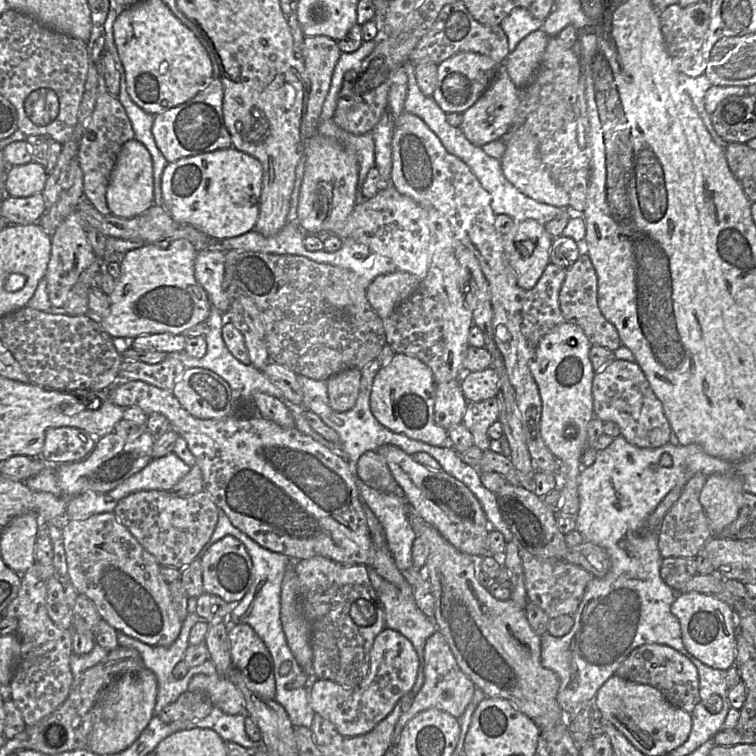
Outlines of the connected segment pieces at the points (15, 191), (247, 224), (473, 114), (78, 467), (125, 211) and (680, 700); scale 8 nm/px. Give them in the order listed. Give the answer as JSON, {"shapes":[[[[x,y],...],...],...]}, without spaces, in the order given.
{"shapes":[[[[36,162],[11,166],[8,169],[6,193],[11,197],[29,197],[42,193],[48,175],[45,168]]],[[[232,146],[168,163],[162,174],[163,205],[175,221],[192,225],[213,240],[222,241],[254,230],[262,185],[261,162]]],[[[505,64],[498,66],[495,77],[484,94],[463,115],[462,132],[475,146],[484,145],[501,139],[513,125],[517,109],[520,105],[521,92],[509,76]]],[[[145,430],[131,441],[125,441],[115,432],[98,438],[94,450],[83,460],[60,464],[56,469],[58,486],[64,497],[73,497],[87,491],[105,493],[143,469],[153,458],[155,437]]],[[[136,138],[127,141],[118,154],[107,189],[107,205],[112,215],[125,218],[139,216],[154,205],[152,156]]],[[[652,643],[635,648],[619,666],[615,675],[653,686],[668,702],[689,713],[700,701],[699,676],[696,667],[687,657],[666,645]]]]}

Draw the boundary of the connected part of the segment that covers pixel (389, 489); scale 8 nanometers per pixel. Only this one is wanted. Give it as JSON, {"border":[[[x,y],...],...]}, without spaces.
{"border":[[[377,451],[364,452],[357,461],[357,475],[368,486],[386,493],[403,496],[387,464]]]}

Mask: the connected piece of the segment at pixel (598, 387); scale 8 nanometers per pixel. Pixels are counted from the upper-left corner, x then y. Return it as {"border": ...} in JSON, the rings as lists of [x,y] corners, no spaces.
{"border":[[[615,358],[595,372],[592,382],[594,417],[603,422],[612,421],[620,428],[627,442],[640,448],[657,448],[669,442],[670,424],[662,403],[654,394],[643,371],[636,362]]]}

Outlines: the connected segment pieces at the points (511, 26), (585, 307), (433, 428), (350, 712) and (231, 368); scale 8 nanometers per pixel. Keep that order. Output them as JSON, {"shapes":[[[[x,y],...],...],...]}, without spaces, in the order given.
{"shapes":[[[[515,8],[501,23],[508,38],[509,53],[534,31],[542,30],[543,20],[534,17],[526,8]]],[[[585,249],[574,263],[566,269],[565,280],[559,293],[559,306],[565,321],[577,324],[588,338],[591,345],[599,345],[611,351],[622,343],[615,326],[602,315],[597,302],[597,276]]],[[[394,353],[374,377],[370,410],[377,421],[390,431],[432,446],[451,448],[447,430],[434,420],[435,385],[430,368],[420,359],[404,353]]],[[[385,627],[374,639],[370,651],[369,671],[364,680],[355,687],[347,688],[328,679],[313,678],[309,683],[311,707],[316,714],[329,720],[343,736],[367,733],[392,711],[404,695],[412,690],[418,667],[418,655],[411,642],[398,631]]],[[[212,307],[209,318],[207,319],[209,332],[205,336],[207,342],[206,354],[200,358],[192,358],[184,351],[178,354],[178,358],[182,361],[186,368],[201,367],[211,370],[222,377],[230,386],[234,393],[241,394],[245,397],[252,397],[254,392],[263,392],[274,396],[278,399],[284,399],[282,391],[276,387],[261,370],[255,368],[253,365],[245,365],[237,360],[226,347],[222,338],[222,328],[227,322],[225,315],[223,315],[217,308]]]]}

